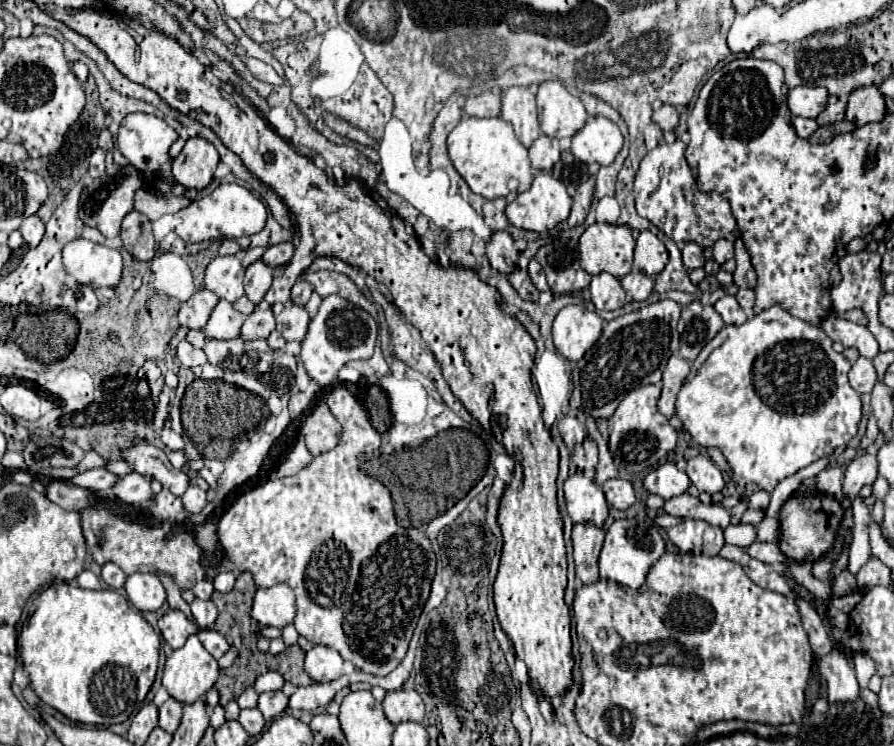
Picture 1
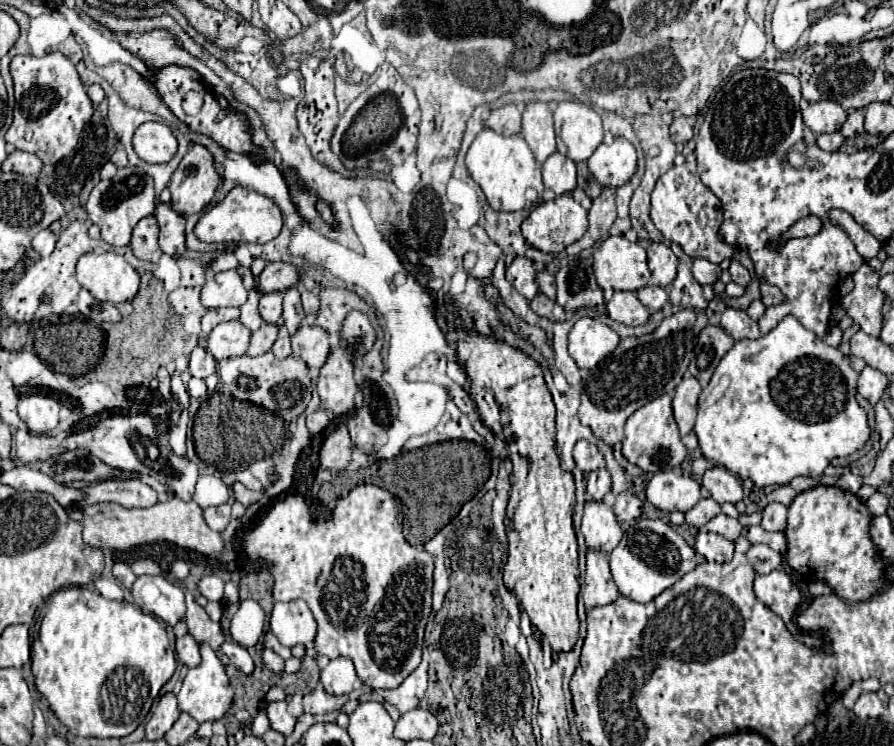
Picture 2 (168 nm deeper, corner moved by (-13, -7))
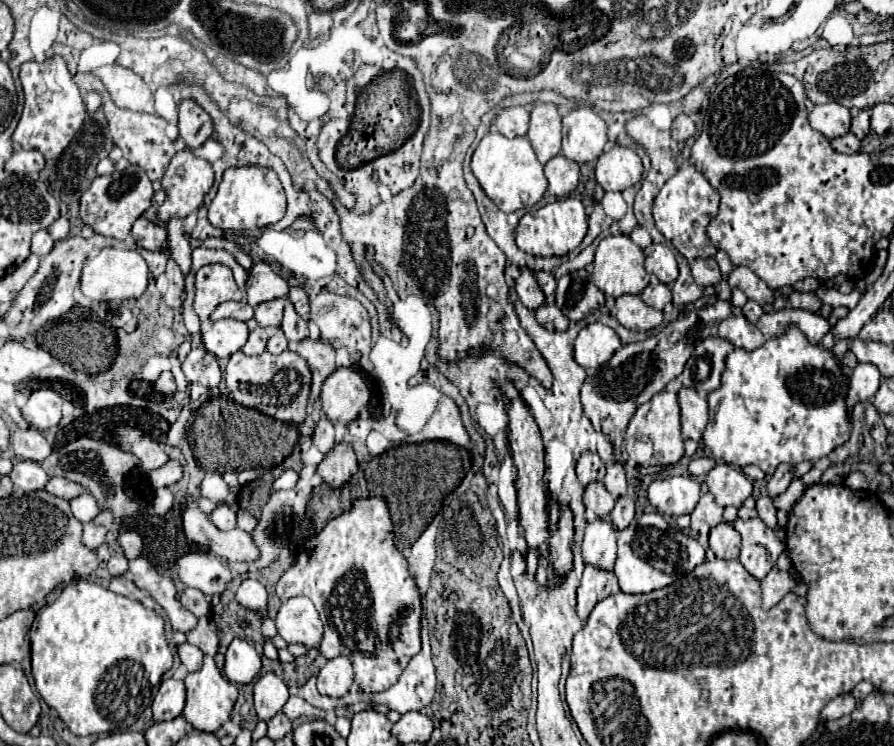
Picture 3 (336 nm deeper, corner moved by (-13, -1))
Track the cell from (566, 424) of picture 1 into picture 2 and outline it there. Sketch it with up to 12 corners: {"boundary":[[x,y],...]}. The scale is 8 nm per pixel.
{"boundary":[[576,443],[574,461],[582,473],[604,467],[594,443]]}

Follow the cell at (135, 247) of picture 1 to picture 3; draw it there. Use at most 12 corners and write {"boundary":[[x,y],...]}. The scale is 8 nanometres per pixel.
{"boundary":[[138,217],[132,237],[138,247],[166,251],[166,229],[160,223]]}

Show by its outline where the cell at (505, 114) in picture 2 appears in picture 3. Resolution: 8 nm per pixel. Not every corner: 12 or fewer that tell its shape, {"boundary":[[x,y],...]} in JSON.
{"boundary":[[520,105],[506,107],[494,119],[504,137],[526,135],[528,113]]}

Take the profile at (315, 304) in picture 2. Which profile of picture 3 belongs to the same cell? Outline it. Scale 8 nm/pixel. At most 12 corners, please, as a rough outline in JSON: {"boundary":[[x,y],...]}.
{"boundary":[[292,287],[288,297],[298,315],[308,317],[310,303],[302,287]]}

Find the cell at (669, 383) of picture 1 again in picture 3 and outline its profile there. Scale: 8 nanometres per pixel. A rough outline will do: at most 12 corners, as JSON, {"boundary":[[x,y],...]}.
{"boundary":[[678,391],[682,437],[700,441],[708,423],[706,397]]}

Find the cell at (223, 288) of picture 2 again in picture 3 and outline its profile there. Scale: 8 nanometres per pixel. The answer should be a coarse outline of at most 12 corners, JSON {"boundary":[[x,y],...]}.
{"boundary":[[198,269],[194,311],[208,319],[228,299],[242,301],[232,269]]}

